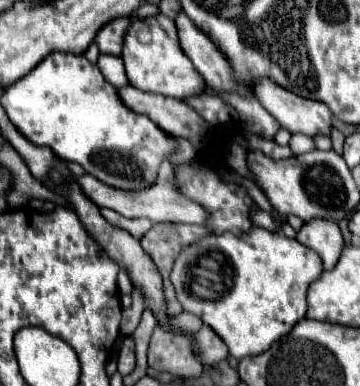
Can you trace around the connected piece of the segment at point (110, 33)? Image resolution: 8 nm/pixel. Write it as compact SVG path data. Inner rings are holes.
M118 17L118 19L112 19L108 25L104 25L104 29L100 29L100 33L96 35L100 53L120 55L124 47L124 35L130 25L132 25L130 17Z

